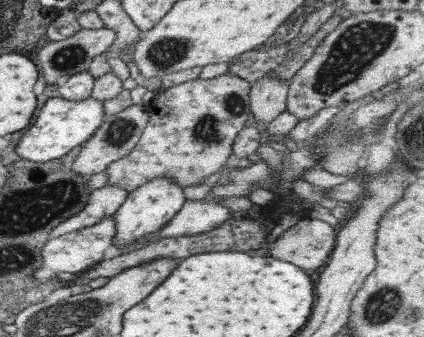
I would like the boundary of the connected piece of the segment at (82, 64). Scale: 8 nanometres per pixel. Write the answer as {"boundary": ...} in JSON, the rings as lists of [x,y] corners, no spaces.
{"boundary":[[[105,26],[95,30],[81,28],[78,32],[75,32],[63,41],[51,41],[44,48],[39,48],[39,52],[37,52],[37,68],[39,68],[39,74],[45,80],[46,85],[53,83],[59,84],[68,77],[72,77],[73,74],[86,72],[92,58],[109,49],[114,41],[115,31]]]}

